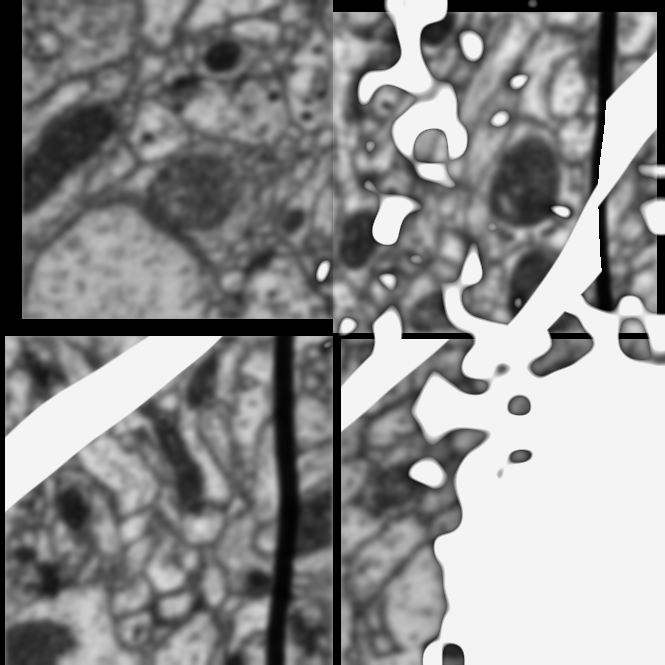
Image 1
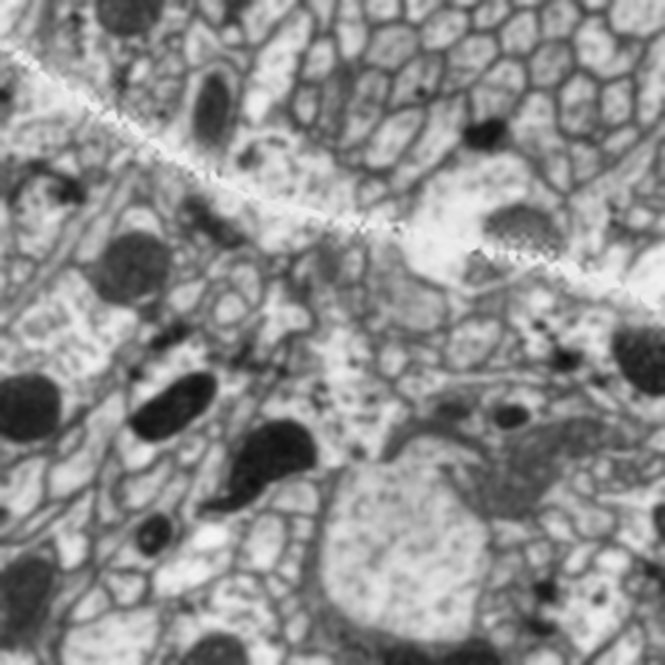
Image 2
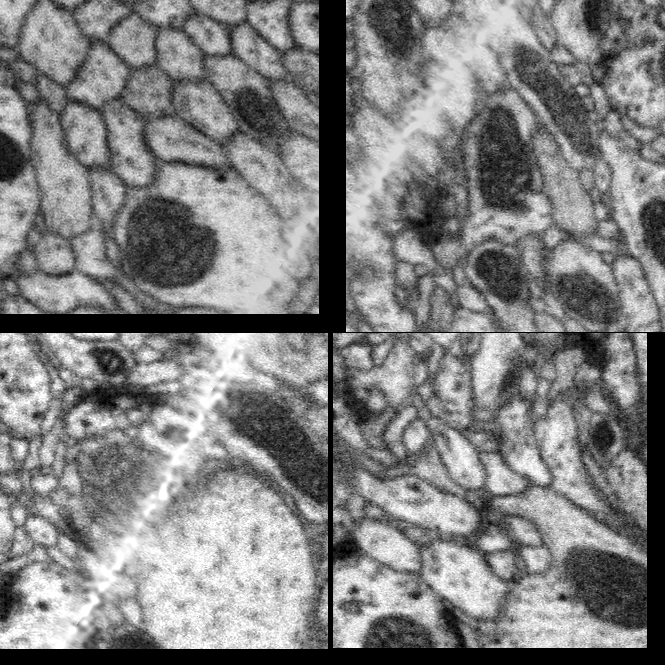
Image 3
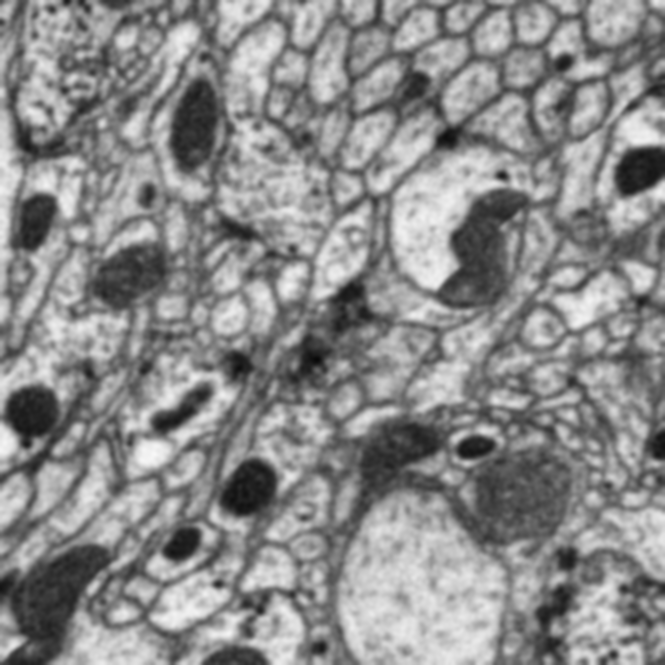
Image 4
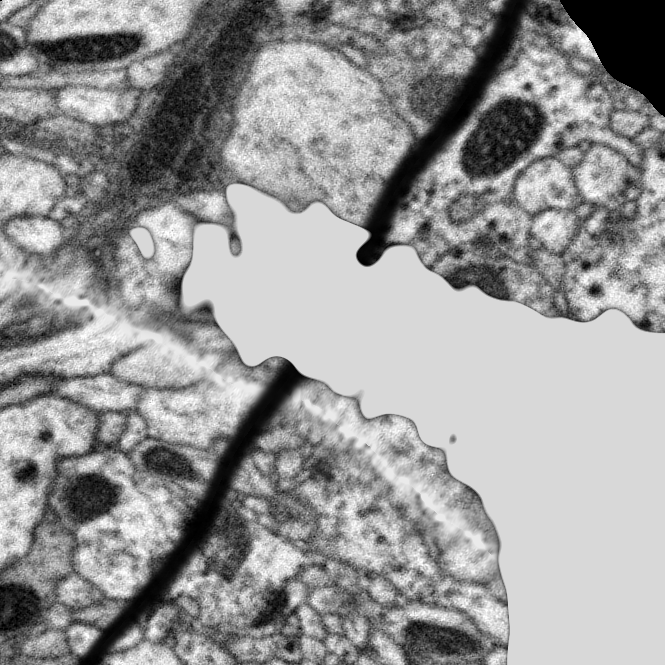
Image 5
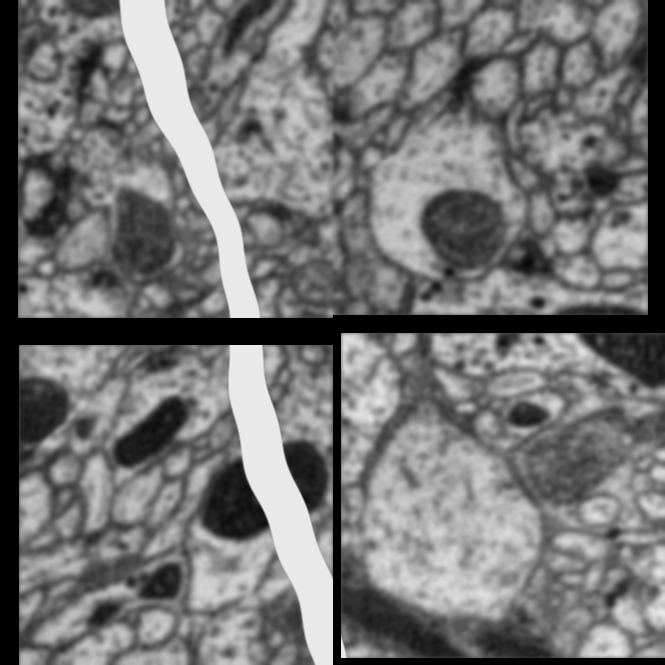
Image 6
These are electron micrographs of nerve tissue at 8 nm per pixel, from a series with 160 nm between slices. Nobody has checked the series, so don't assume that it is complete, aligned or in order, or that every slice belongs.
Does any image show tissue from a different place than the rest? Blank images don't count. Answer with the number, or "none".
none

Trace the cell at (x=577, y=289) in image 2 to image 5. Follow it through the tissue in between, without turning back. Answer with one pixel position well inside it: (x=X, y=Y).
(x=547, y=183)

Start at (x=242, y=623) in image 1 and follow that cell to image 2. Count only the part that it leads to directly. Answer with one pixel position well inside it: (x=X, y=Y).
(x=267, y=537)

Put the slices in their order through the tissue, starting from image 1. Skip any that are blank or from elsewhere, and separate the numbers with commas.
1, 3, 4, 2, 6, 5

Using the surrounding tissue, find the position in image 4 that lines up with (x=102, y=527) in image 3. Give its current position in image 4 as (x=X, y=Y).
(x=538, y=547)

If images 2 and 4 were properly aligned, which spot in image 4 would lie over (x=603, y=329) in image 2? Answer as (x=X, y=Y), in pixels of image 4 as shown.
(x=577, y=352)

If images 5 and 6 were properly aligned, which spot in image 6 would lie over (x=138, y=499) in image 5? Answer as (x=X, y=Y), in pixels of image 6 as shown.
(x=79, y=368)

